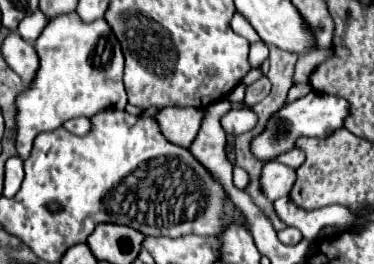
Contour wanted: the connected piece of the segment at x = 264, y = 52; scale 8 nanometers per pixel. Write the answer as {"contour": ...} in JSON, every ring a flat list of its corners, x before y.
{"contour":[[258,41,258,43,254,43,252,47,250,47,250,67,252,69,258,69,258,67,262,67,262,63,268,59,268,47,262,43,262,41]]}

